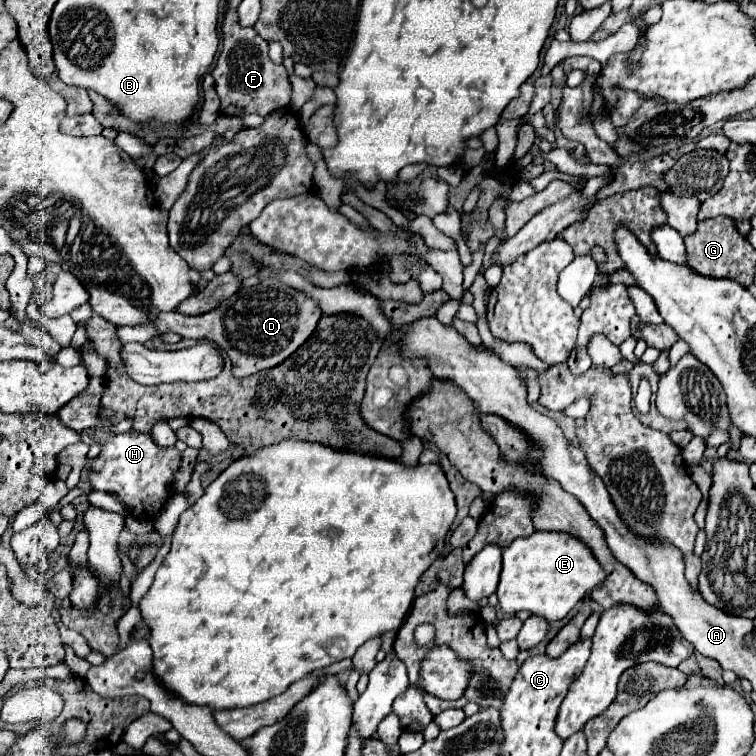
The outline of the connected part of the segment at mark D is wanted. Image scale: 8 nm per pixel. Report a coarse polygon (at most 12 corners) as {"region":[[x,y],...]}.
{"region":[[270,278],[208,314],[120,326],[214,342],[244,378],[284,362],[316,330],[314,300]]}

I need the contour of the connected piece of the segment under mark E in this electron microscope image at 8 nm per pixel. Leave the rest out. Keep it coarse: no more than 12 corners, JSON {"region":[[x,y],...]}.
{"region":[[570,534],[502,552],[498,602],[562,620],[604,570]]}

